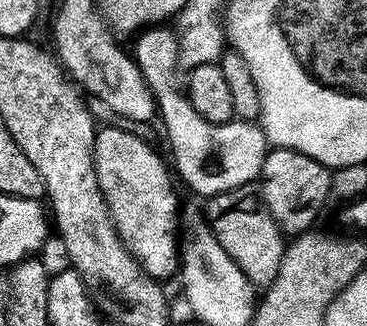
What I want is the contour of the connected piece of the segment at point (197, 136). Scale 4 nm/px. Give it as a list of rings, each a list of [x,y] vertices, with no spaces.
[[[148,27],[136,40],[133,57],[155,97],[158,117],[163,117],[163,130],[167,133],[171,158],[175,161],[174,173],[179,173],[184,184],[203,194],[202,196],[252,185],[259,177],[261,164],[269,149],[262,129],[255,122],[242,120],[209,124],[209,120],[201,120],[201,116],[193,112],[193,104],[189,104],[186,95],[181,91],[180,83],[179,86],[177,84],[178,44],[176,33],[170,27]]]

